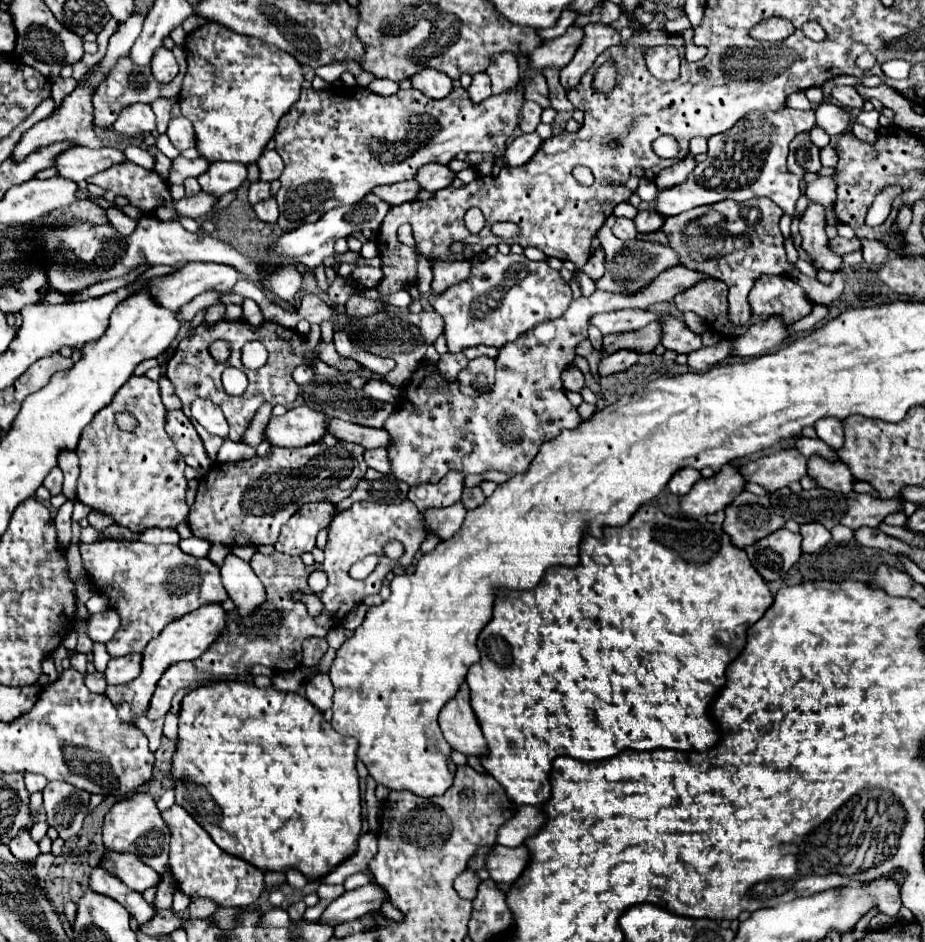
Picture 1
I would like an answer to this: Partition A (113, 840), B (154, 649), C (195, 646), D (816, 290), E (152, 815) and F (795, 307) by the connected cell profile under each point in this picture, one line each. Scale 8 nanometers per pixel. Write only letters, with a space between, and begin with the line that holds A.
A E
B C
D
F

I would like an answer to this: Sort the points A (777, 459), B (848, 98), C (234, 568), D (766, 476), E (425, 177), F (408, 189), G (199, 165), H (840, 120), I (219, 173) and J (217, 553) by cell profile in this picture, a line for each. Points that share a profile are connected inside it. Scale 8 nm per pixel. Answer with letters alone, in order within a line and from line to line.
A D
B
C
E
F
G
H
I
J

